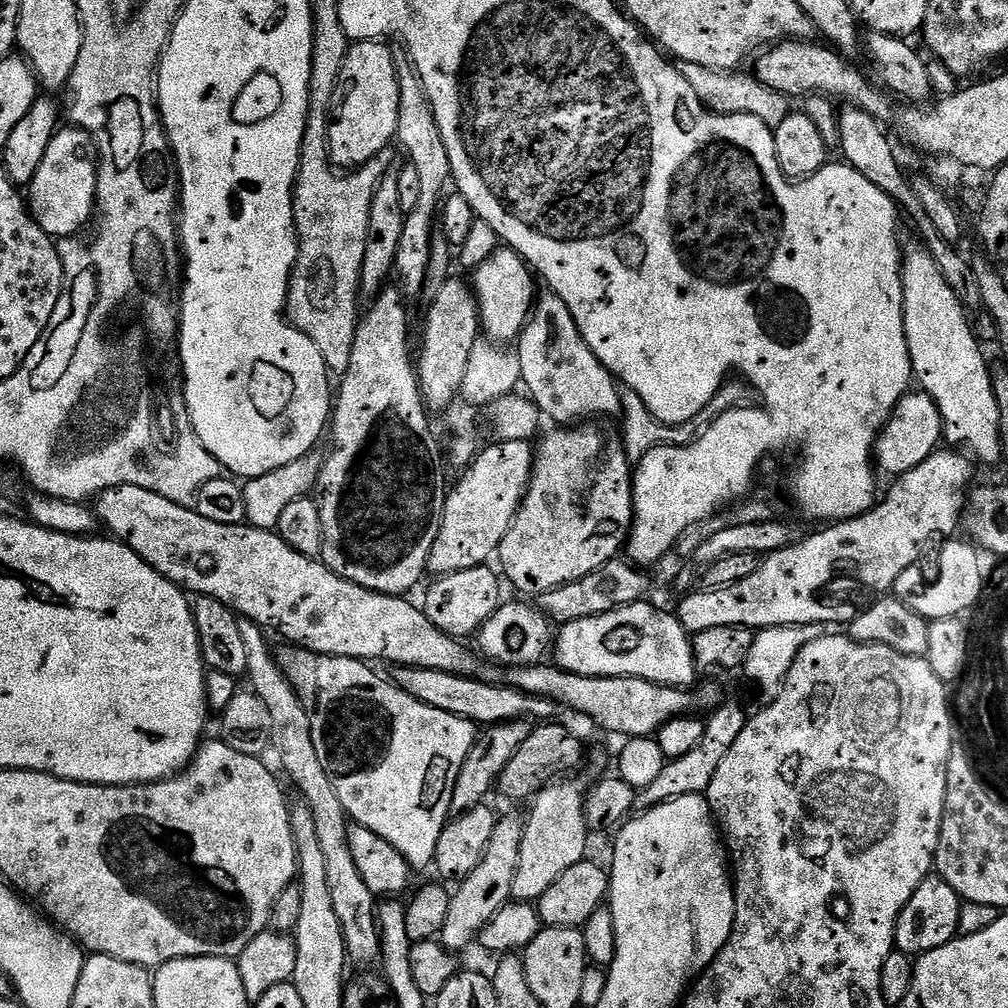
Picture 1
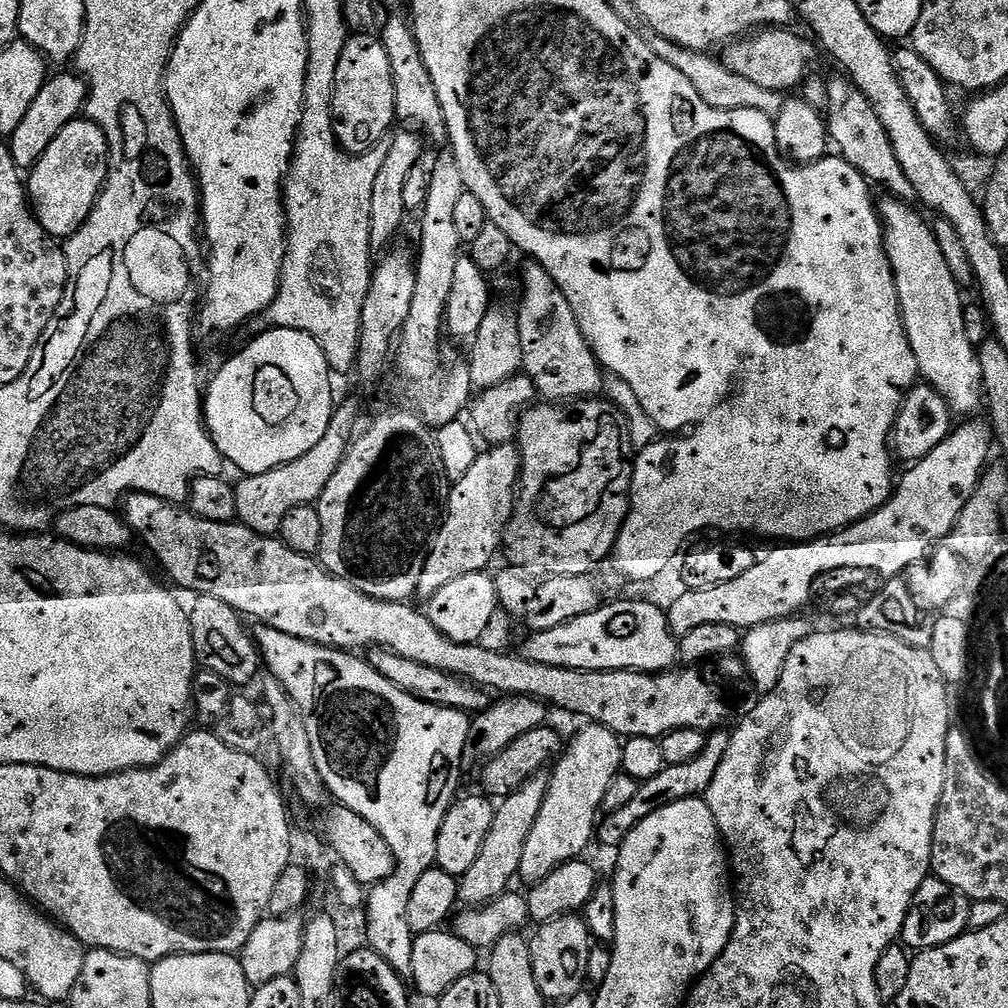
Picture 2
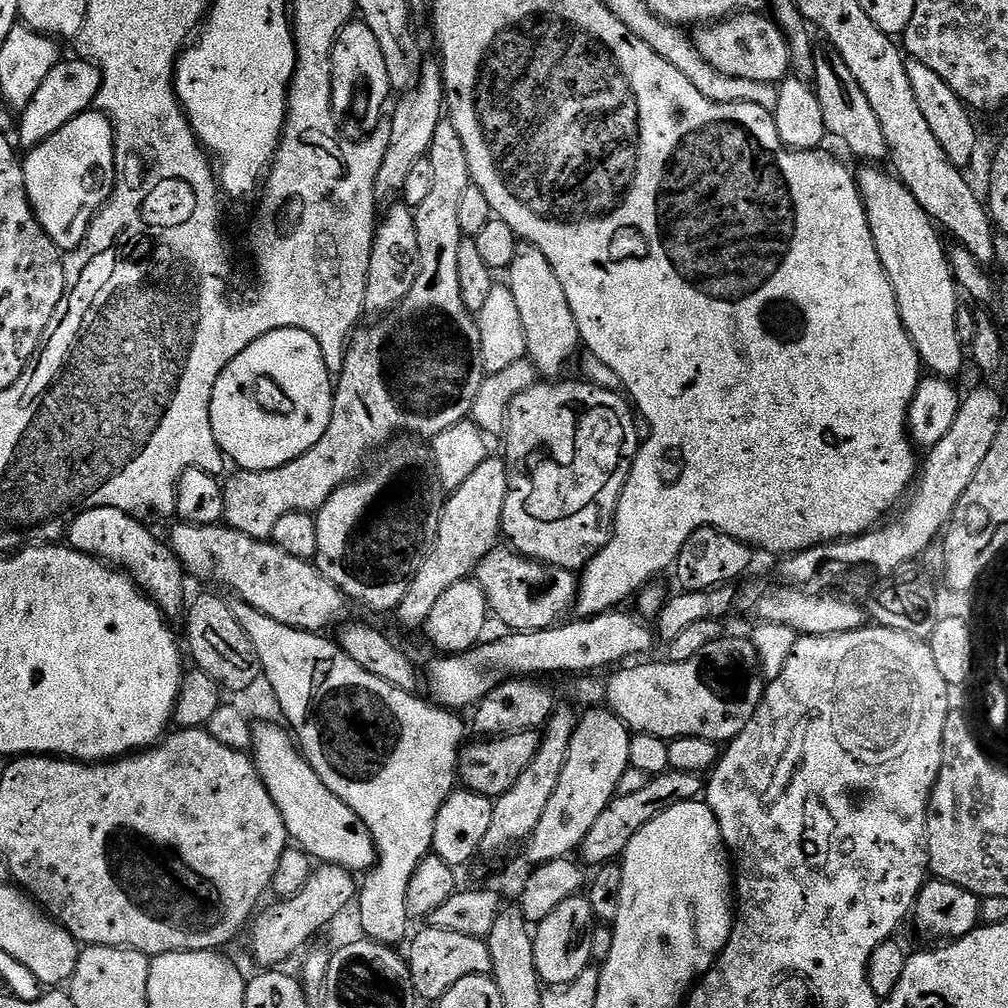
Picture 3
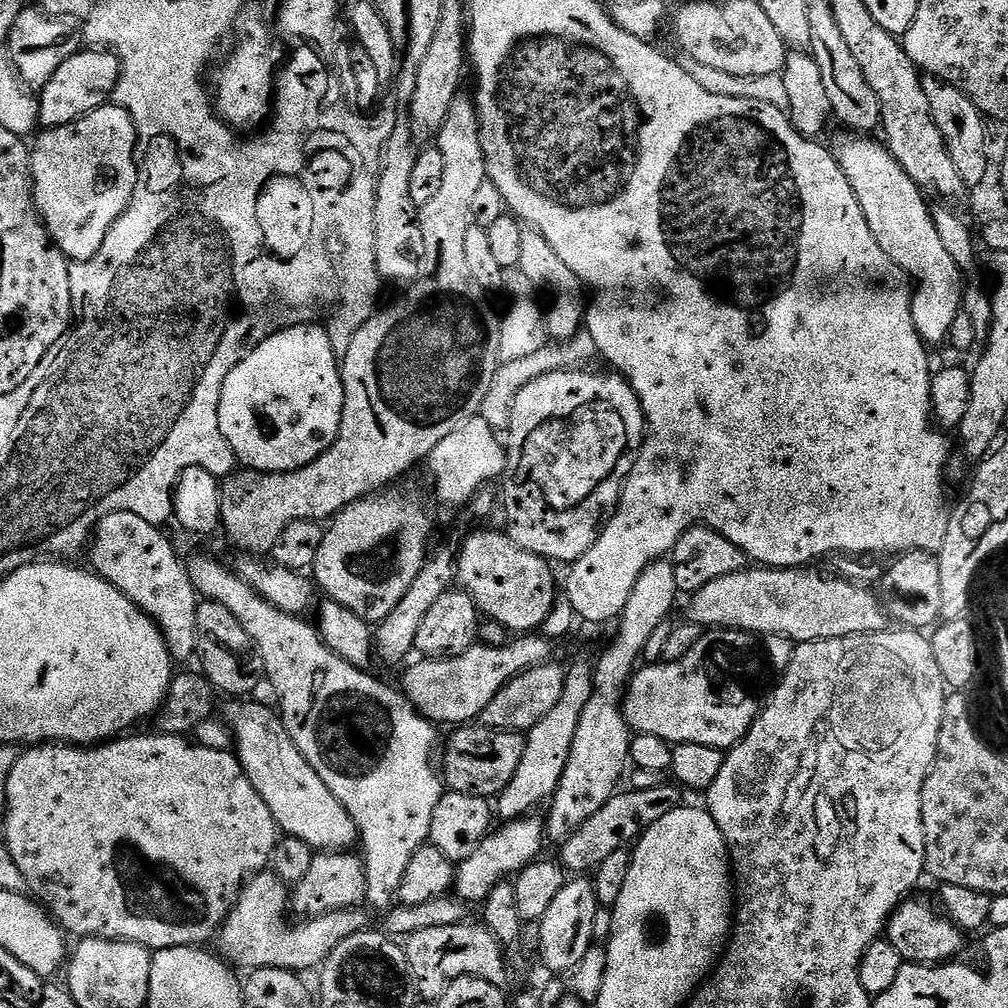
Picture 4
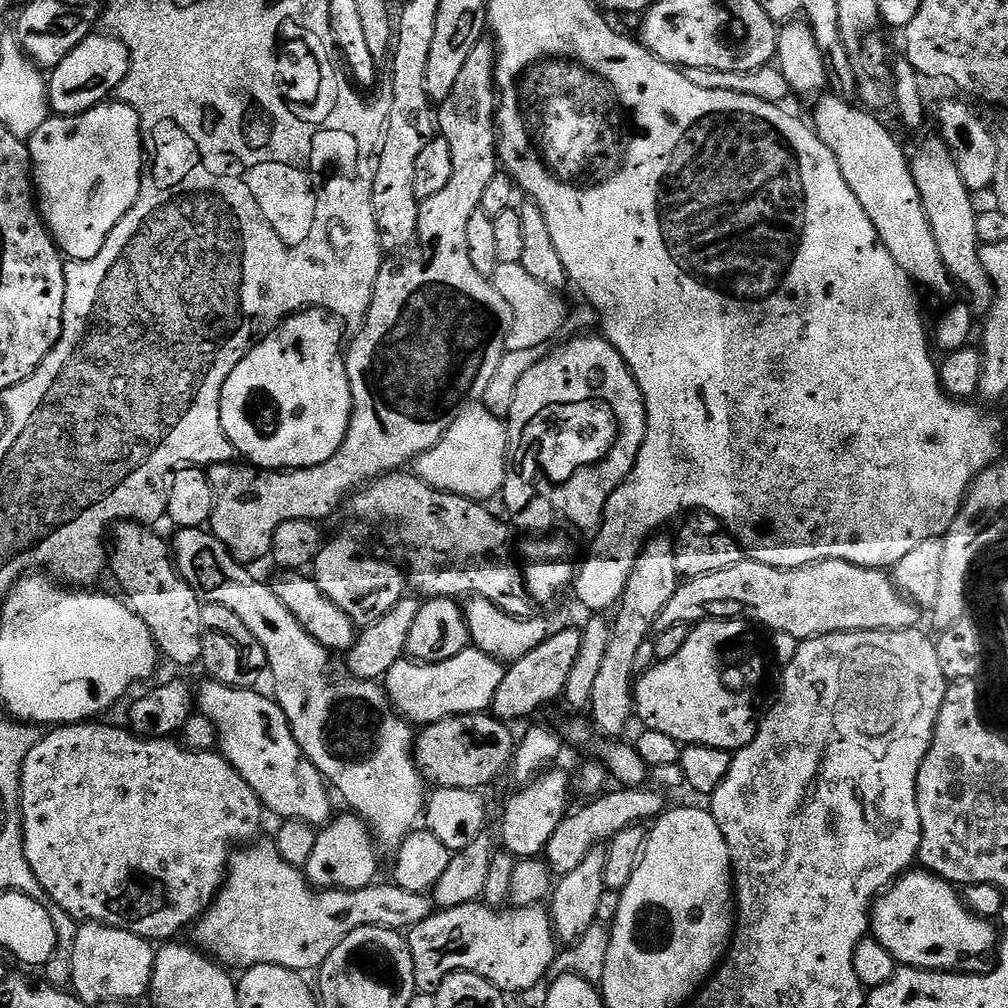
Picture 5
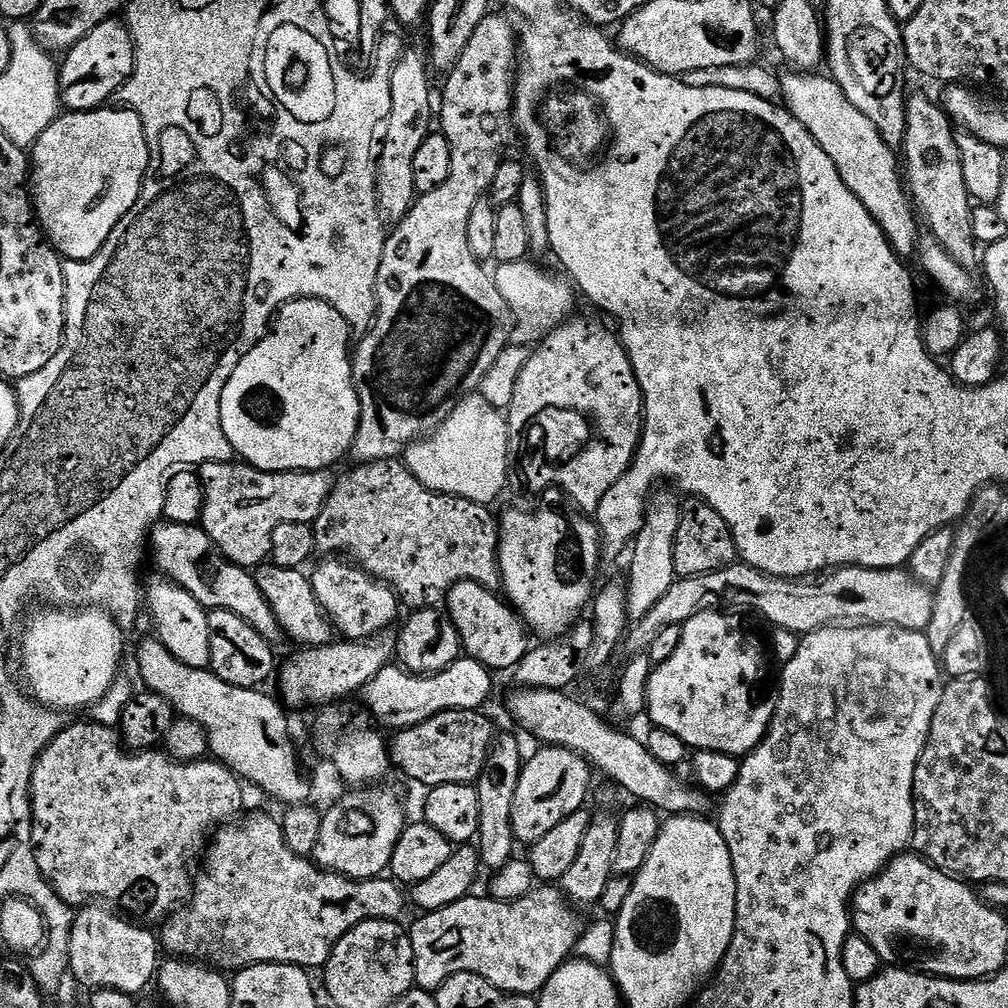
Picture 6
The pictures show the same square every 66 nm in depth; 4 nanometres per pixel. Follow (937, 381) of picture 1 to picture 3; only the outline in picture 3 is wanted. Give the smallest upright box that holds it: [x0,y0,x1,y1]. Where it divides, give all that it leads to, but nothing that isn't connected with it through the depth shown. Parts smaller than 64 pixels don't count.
[858,166,966,378]

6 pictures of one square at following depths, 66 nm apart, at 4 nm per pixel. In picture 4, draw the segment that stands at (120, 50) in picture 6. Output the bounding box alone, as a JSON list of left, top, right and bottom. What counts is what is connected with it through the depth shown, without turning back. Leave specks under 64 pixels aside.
[38,50,119,128]

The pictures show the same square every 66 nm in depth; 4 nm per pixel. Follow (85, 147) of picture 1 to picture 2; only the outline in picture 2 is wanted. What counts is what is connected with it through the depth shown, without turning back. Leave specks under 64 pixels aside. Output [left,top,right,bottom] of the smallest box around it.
[26,118,108,236]

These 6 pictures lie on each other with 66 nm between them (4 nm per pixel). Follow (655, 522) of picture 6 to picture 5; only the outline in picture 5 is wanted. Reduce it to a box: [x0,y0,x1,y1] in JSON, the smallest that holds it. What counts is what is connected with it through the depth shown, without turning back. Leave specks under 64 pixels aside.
[590,534,682,738]

